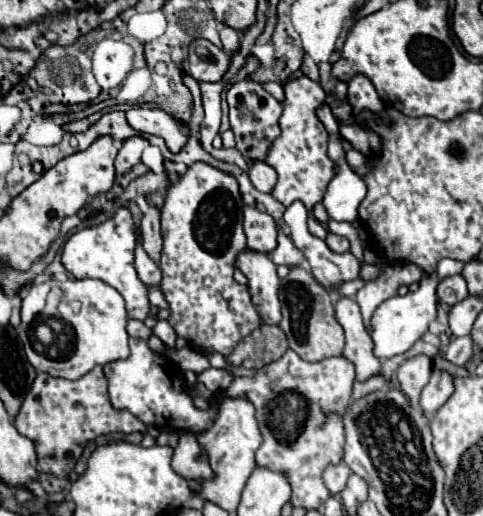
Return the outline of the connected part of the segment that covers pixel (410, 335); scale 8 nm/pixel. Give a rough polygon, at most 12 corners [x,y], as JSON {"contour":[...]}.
{"contour":[[437,275],[373,313],[375,357],[405,353],[437,319]]}

